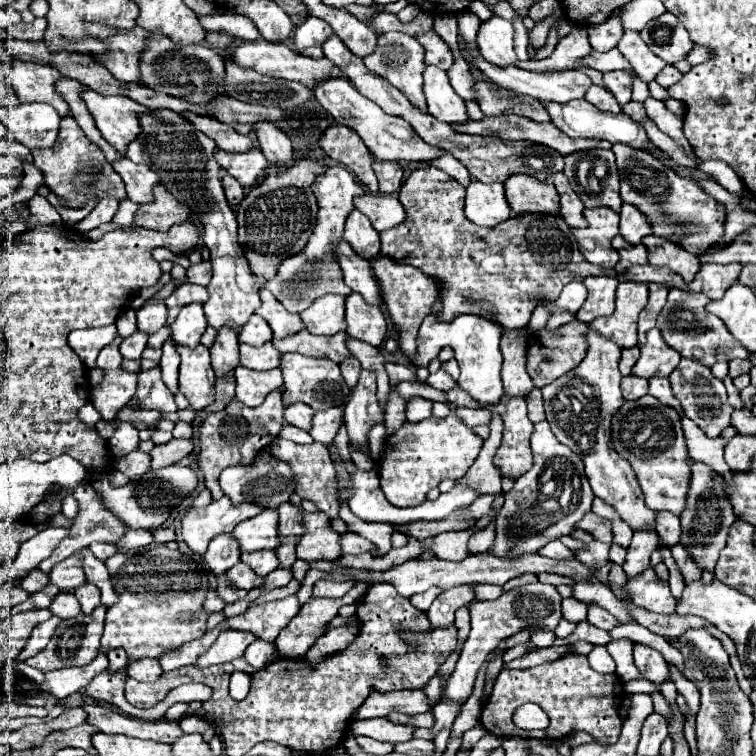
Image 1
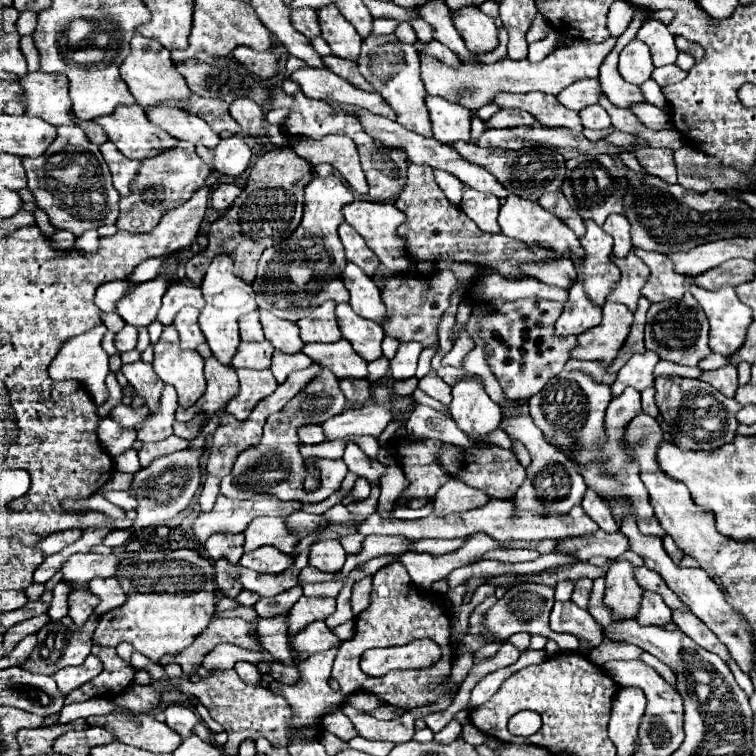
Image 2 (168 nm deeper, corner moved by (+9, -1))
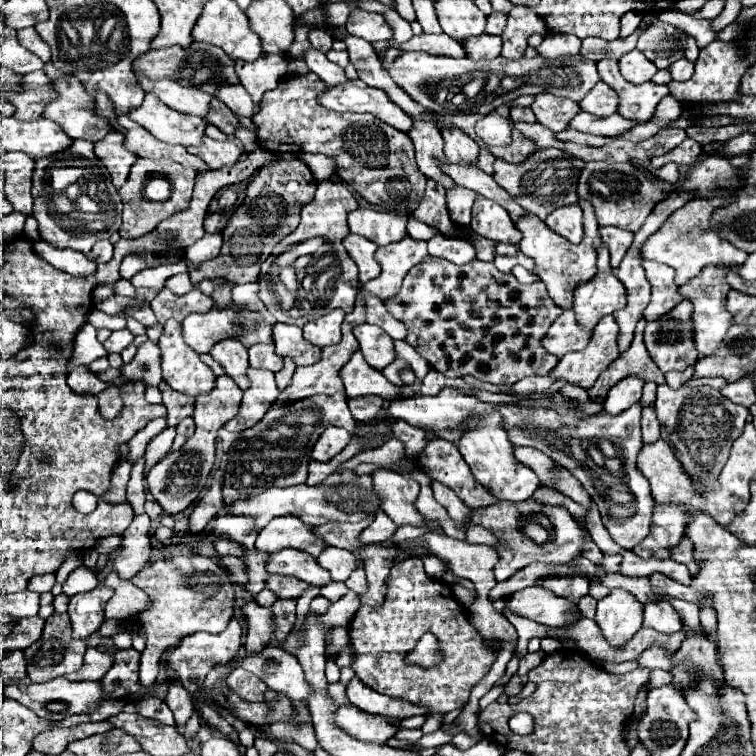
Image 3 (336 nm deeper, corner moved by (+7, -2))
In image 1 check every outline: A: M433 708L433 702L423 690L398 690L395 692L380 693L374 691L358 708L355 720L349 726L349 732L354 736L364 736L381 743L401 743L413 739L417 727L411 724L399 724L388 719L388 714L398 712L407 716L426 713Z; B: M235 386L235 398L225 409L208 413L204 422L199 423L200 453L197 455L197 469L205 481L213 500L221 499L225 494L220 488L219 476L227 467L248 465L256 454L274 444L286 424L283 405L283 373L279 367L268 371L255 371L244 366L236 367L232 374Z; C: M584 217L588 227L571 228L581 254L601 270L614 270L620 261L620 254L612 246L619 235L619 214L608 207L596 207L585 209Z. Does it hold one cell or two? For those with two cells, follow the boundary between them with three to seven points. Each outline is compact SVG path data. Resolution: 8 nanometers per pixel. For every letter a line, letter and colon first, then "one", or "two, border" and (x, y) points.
A: two, border (387, 716), (371, 717), (355, 720)
B: two, border (282, 386), (272, 390), (257, 406), (248, 406), (234, 398)
C: one

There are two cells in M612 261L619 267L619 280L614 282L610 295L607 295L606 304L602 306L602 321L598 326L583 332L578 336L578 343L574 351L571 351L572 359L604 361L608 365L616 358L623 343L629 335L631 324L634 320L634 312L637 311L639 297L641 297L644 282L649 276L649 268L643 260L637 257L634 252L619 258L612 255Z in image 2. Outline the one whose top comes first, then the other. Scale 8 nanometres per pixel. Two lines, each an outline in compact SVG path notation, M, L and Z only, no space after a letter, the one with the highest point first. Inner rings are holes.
M629 252L623 258L612 255L612 261L619 267L620 277L614 282L606 301L625 304L634 313L638 308L644 282L649 276L649 268L634 252Z
M606 301L602 306L601 323L578 336L571 358L602 360L611 365L629 335L633 320L634 313L625 304Z

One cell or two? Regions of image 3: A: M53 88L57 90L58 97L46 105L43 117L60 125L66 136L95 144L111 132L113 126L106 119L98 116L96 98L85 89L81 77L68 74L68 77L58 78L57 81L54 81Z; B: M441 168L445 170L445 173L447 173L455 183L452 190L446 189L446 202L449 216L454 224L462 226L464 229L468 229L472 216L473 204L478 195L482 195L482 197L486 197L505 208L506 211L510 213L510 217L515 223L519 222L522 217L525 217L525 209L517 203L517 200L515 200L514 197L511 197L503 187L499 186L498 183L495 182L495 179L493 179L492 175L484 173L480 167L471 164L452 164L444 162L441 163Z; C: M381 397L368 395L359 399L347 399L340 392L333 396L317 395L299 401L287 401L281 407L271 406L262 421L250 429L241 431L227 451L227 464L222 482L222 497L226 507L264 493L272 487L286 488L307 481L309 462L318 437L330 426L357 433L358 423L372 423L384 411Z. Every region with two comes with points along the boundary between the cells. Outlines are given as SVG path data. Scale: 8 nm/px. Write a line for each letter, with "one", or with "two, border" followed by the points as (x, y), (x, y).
A: one
B: two, border (455, 184), (465, 186), (478, 194)
C: two, border (347, 399), (350, 414), (358, 422)

